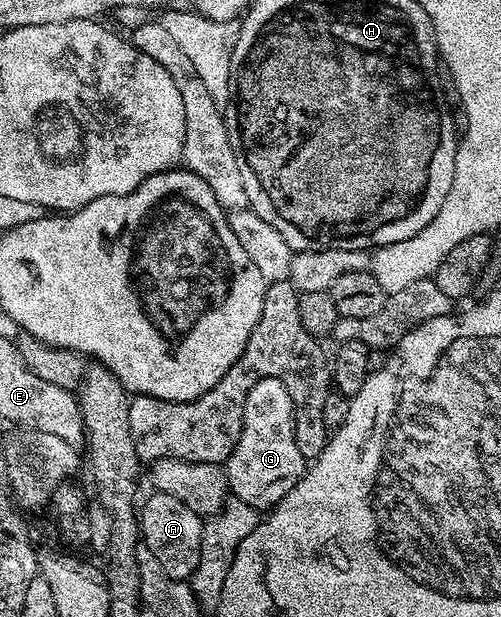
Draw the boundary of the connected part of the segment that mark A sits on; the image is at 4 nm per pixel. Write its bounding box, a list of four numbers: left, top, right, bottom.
[140,492,203,581]

